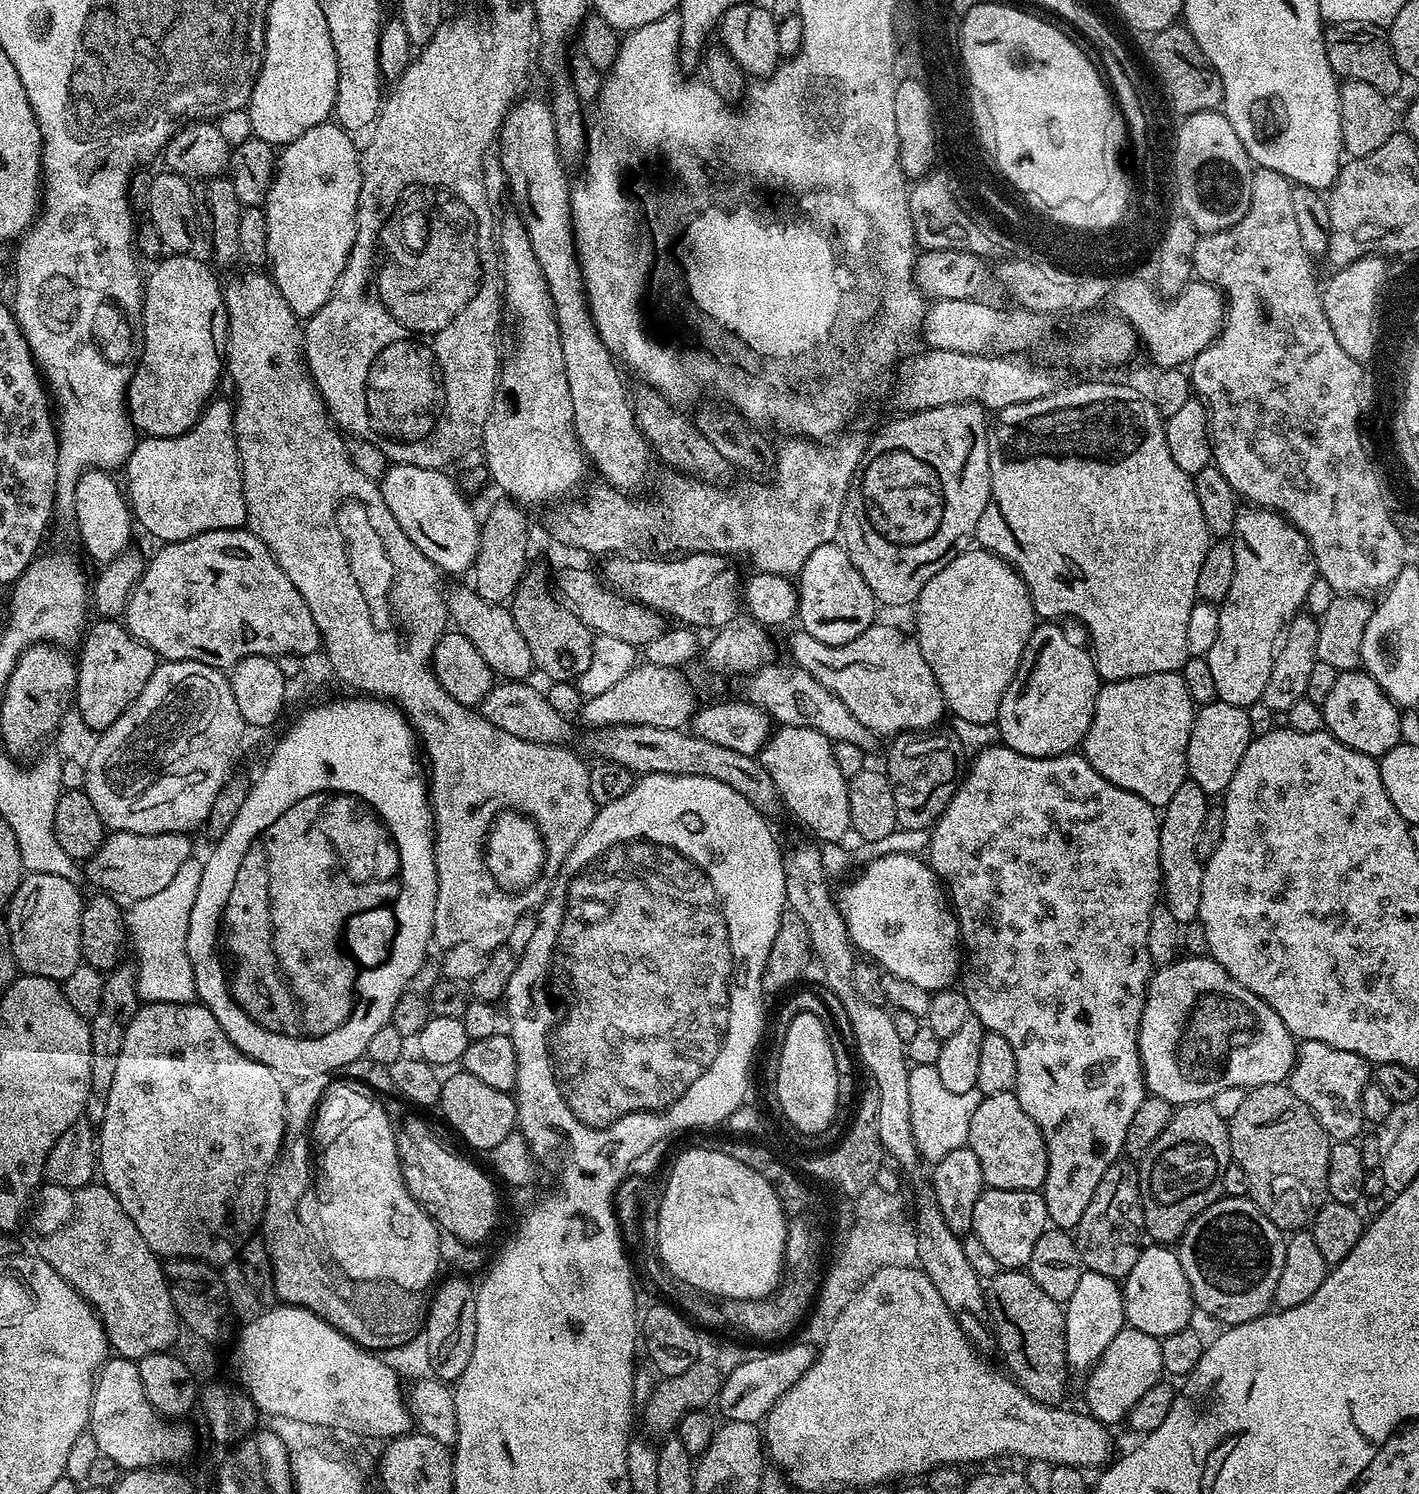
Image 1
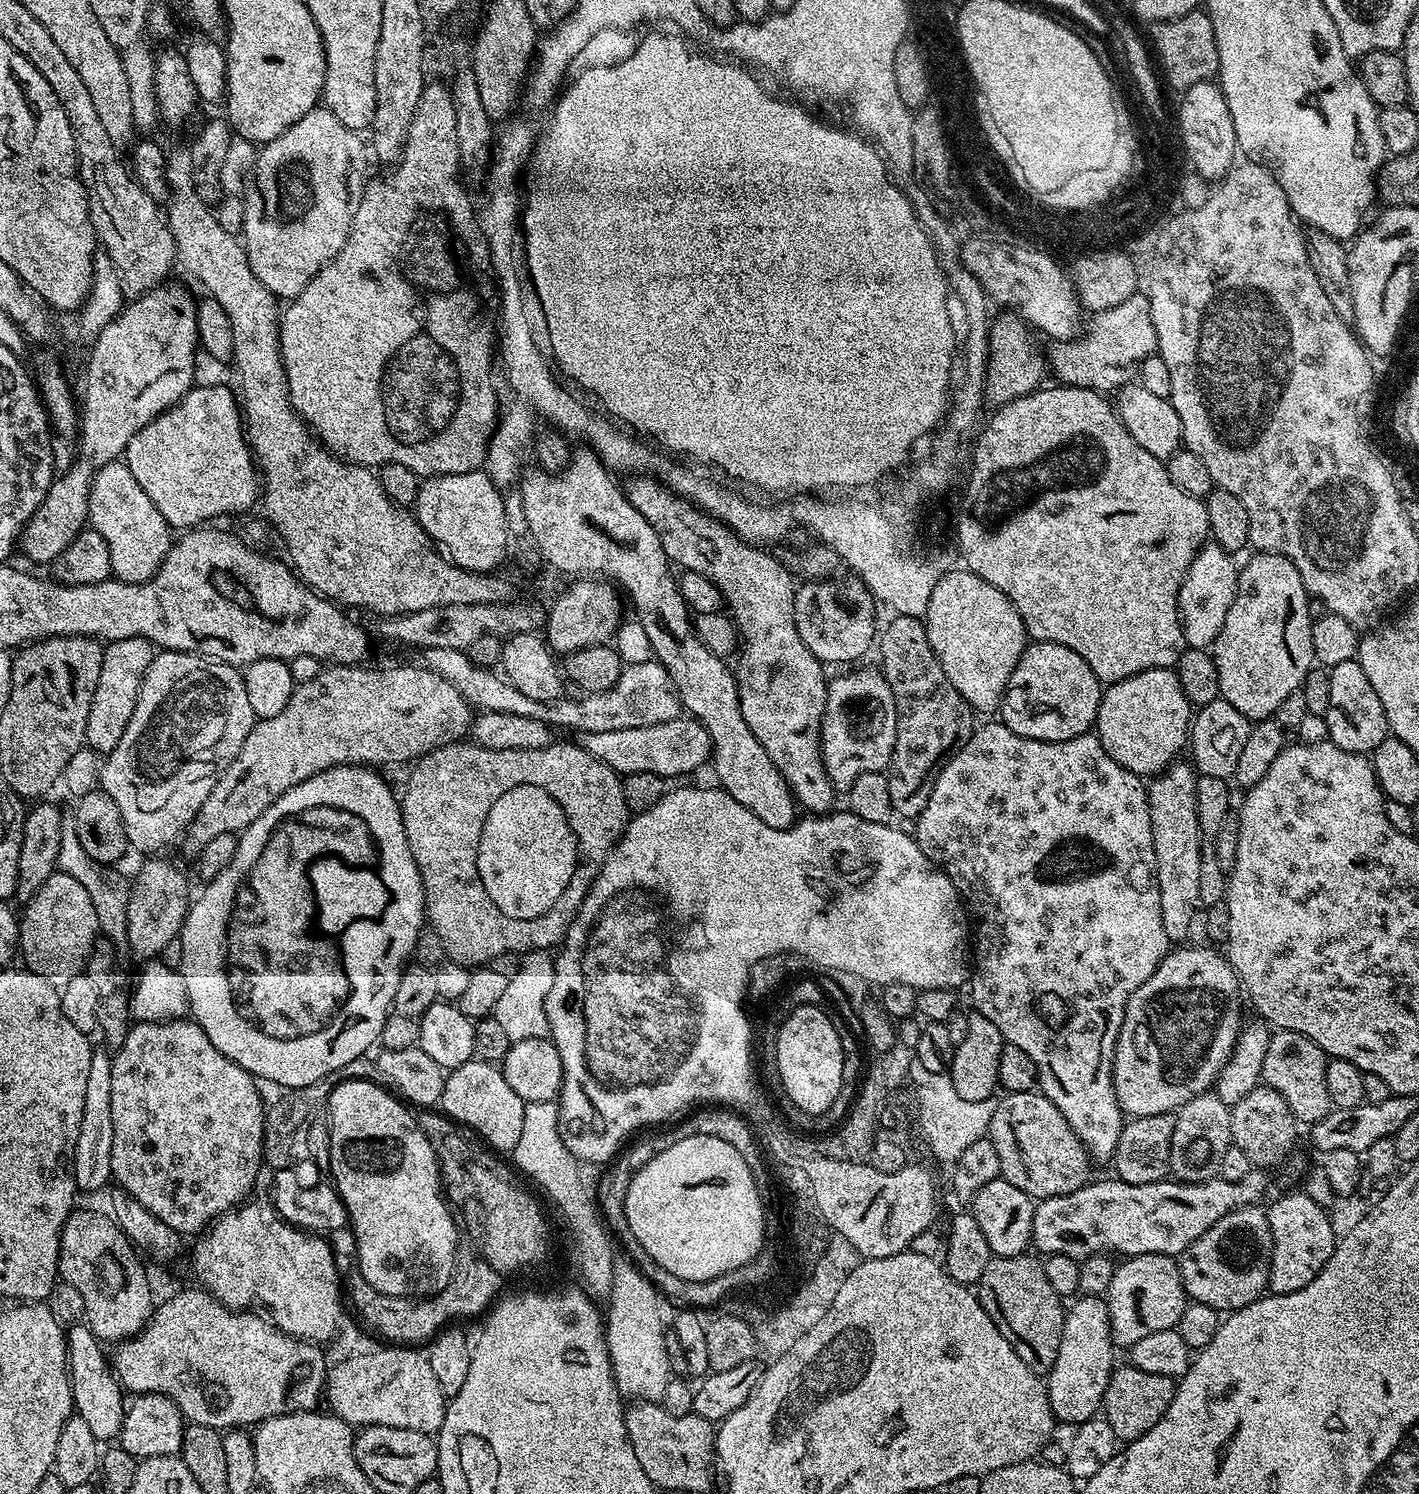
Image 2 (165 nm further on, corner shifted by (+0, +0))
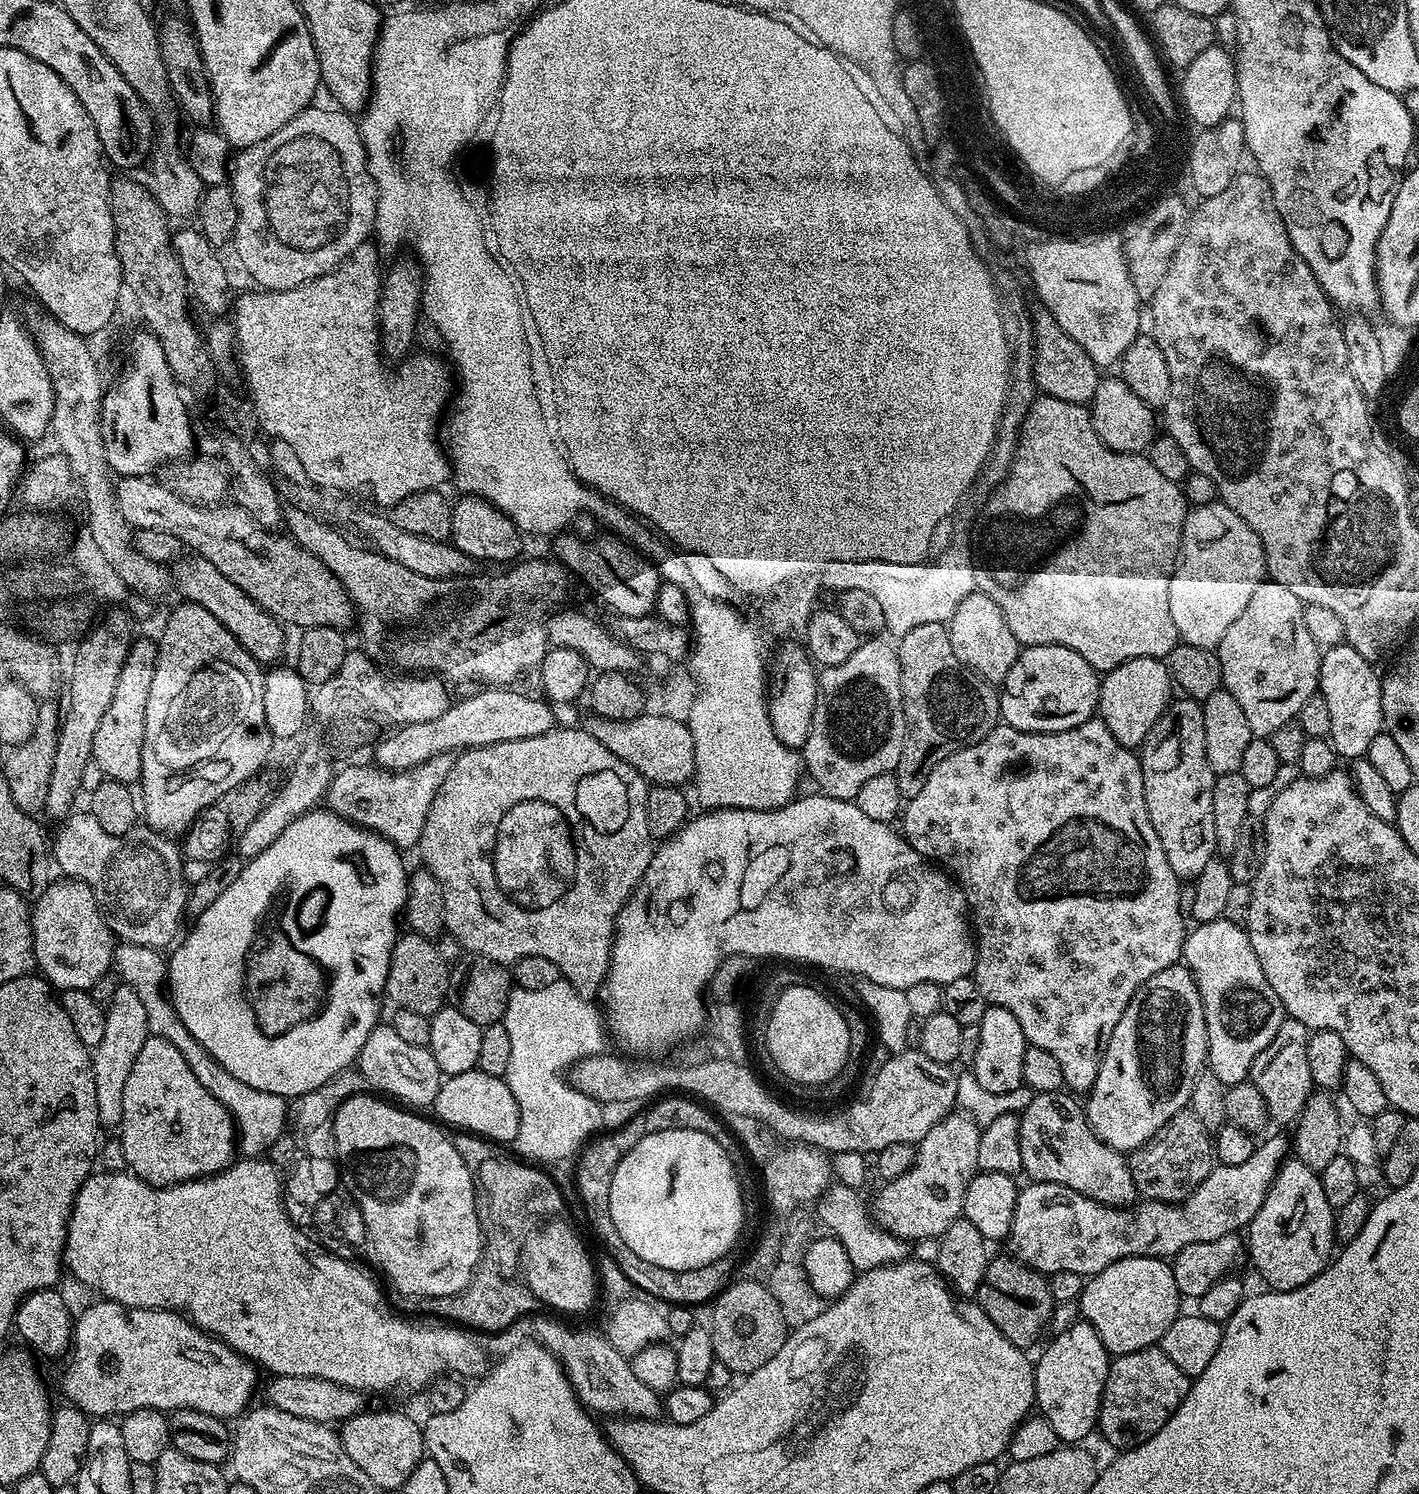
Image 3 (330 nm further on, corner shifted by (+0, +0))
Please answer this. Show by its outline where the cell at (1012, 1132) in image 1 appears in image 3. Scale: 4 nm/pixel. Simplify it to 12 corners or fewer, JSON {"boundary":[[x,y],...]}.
{"boundary":[[1081,1101],[1019,1113],[1023,1175],[1114,1208],[1137,1203],[1125,1153]]}

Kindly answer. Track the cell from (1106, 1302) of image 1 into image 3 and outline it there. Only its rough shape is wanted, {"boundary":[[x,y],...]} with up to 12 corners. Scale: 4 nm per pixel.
{"boundary":[[1083,1322],[1034,1364],[1035,1407],[1068,1446],[1097,1431],[1110,1353]]}

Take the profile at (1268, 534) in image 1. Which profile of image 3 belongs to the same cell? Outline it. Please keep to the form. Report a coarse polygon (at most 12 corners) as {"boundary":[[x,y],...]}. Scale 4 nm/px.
{"boundary":[[1254,590],[1215,654],[1253,737],[1317,695],[1298,594]]}

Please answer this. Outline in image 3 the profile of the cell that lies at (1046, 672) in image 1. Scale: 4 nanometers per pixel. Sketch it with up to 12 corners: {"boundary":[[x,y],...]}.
{"boundary":[[1029,644],[1002,681],[1003,723],[1061,732],[1097,715],[1101,677]]}

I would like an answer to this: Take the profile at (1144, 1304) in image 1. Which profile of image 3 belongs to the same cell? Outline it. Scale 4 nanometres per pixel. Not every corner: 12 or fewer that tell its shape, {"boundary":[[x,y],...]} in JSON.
{"boundary":[[1122,1258],[1078,1303],[1113,1357],[1159,1345],[1182,1312],[1172,1265]]}

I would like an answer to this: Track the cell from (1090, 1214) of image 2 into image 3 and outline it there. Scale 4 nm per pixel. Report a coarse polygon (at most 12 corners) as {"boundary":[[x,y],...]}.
{"boundary":[[1289,1137],[1178,1204],[1019,1189],[1007,1251],[1085,1278],[1247,1229]]}

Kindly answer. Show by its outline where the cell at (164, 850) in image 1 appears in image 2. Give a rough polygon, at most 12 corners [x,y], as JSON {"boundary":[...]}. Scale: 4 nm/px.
{"boundary":[[423,666],[325,667],[257,720],[184,832],[194,858],[339,764],[472,731]]}

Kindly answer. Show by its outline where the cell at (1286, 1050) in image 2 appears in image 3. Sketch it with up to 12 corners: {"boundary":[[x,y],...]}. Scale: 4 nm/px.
{"boundary":[[1286,1018],[1254,1058],[1269,1121],[1295,1125],[1314,1085],[1310,1029]]}

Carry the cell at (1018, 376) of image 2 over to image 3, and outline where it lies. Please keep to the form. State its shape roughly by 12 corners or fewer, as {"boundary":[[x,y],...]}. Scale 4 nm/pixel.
{"boundary":[[1047,310],[1034,320],[1043,395],[1091,405],[1101,369]]}

